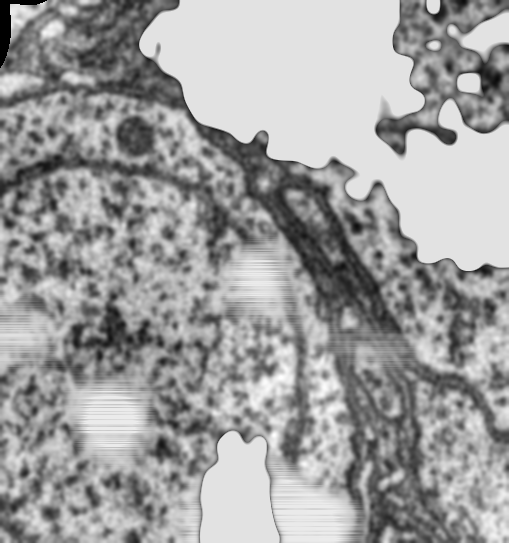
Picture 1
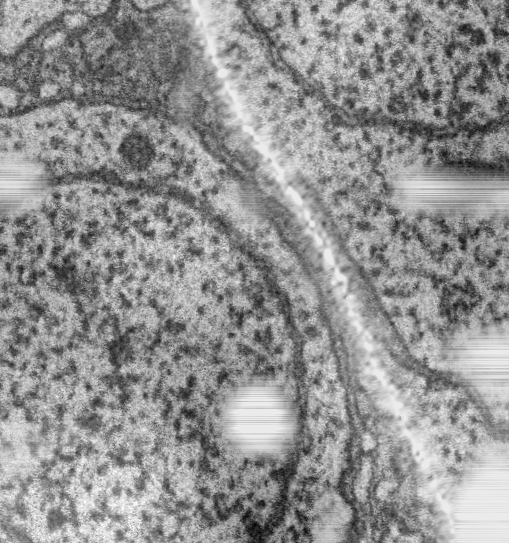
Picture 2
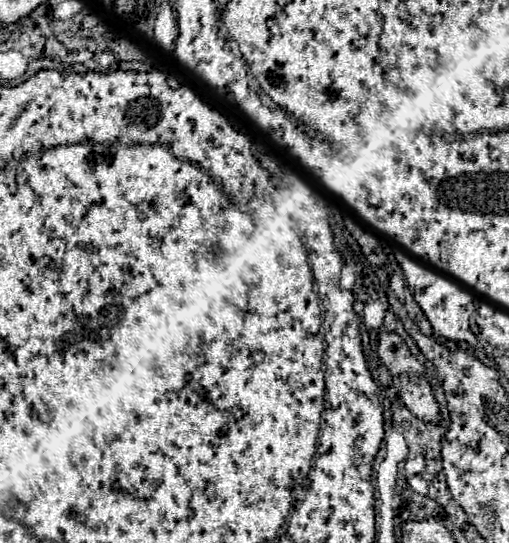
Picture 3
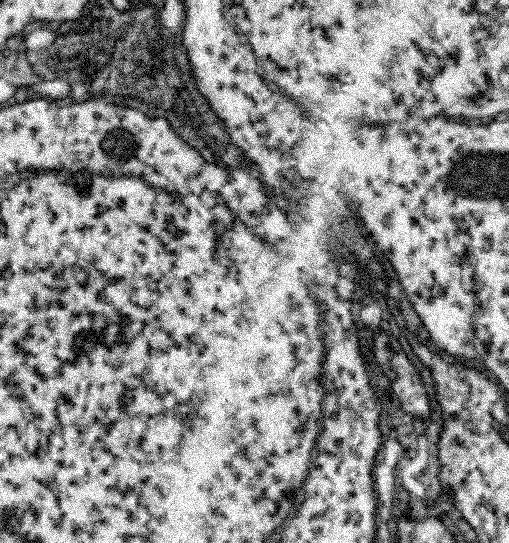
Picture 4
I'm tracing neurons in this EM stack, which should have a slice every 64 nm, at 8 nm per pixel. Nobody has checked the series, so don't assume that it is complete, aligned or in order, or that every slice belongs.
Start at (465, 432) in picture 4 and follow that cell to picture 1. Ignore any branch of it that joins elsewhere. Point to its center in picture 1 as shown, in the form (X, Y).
(495, 497)

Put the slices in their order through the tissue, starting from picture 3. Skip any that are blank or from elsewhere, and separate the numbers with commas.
3, 4, 1, 2

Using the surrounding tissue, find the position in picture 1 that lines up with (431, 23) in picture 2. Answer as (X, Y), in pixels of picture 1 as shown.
(434, 31)

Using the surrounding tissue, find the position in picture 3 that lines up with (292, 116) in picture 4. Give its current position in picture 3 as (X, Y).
(284, 132)

